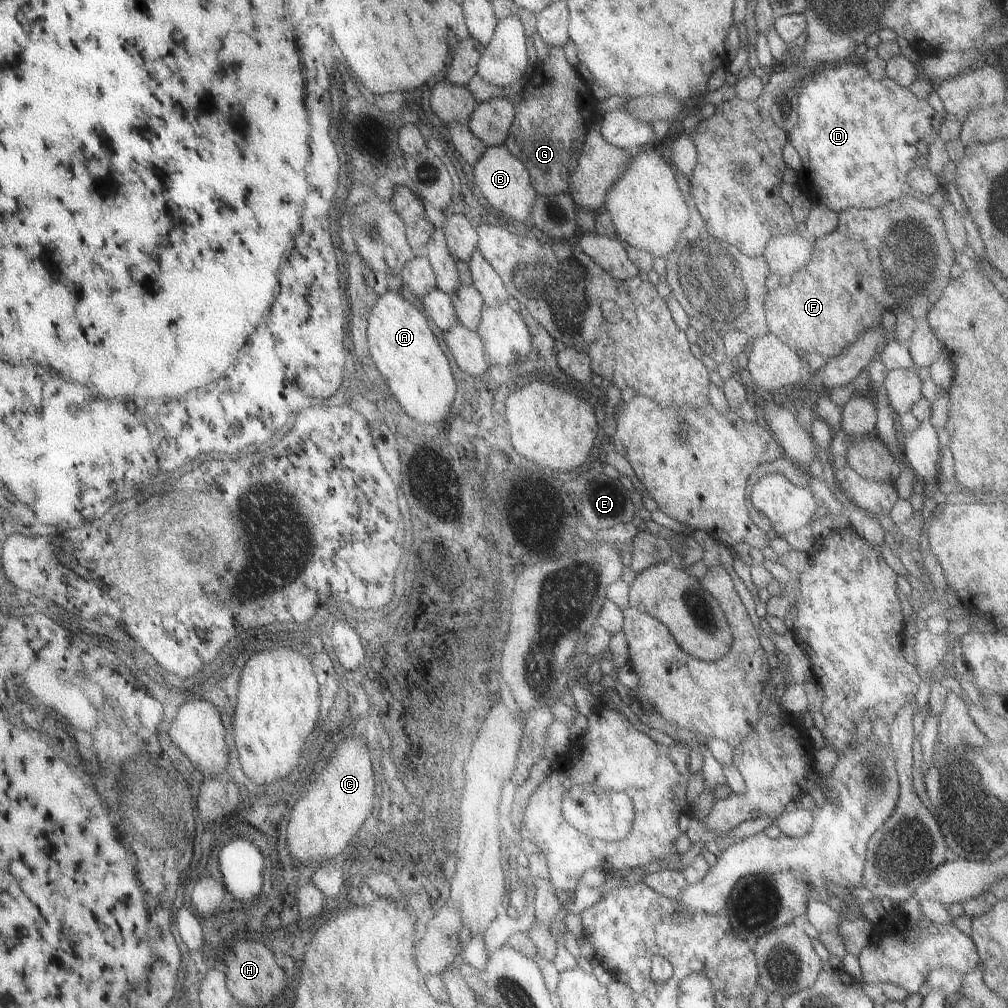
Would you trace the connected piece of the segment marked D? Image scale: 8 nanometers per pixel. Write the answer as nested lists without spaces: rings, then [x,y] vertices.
[[[855,58],[837,62],[831,66],[825,66],[821,68],[819,72],[813,72],[811,76],[805,76],[797,85],[795,91],[797,108],[794,108],[794,110],[797,116],[797,122],[795,122],[795,126],[787,132],[786,142],[789,142],[791,146],[795,148],[795,152],[797,152],[801,159],[801,168],[795,172],[795,186],[801,195],[808,198],[812,204],[819,203],[833,212],[839,212],[840,210],[851,207],[873,208],[873,206],[883,205],[901,195],[910,194],[910,188],[907,186],[907,182],[905,182],[905,177],[908,176],[909,170],[916,166],[915,161],[917,160],[918,152],[915,145],[919,140],[923,140],[927,146],[929,146],[935,138],[939,137],[939,125],[944,120],[944,118],[941,118],[924,99],[915,98],[915,96],[909,92],[908,88],[901,88],[901,86],[897,86],[895,82],[888,78],[883,77],[879,80],[873,80],[867,74],[865,68],[863,68],[863,63]]]

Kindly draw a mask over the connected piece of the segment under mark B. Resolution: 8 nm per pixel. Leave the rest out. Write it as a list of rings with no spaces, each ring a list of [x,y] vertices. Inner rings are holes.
[[[505,145],[486,147],[483,156],[479,156],[479,160],[473,164],[471,170],[473,170],[473,180],[483,197],[483,203],[491,206],[495,215],[499,214],[527,224],[537,194],[531,186],[528,170]]]

